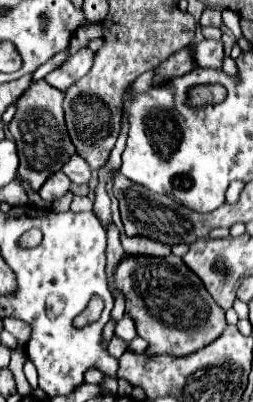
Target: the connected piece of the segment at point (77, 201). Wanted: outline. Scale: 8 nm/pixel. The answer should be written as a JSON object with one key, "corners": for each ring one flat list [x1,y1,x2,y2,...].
{"corners":[[74,196,70,205,70,209,71,211,76,213,91,211,93,209,93,202,87,196,85,196,84,198,81,198,80,196]]}

